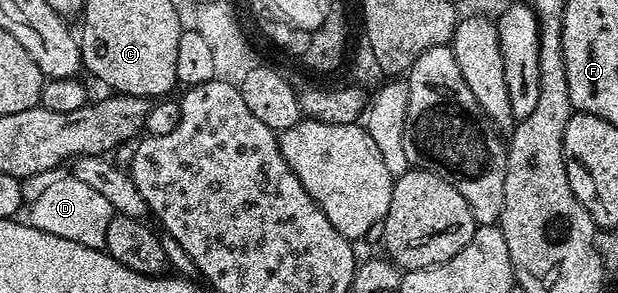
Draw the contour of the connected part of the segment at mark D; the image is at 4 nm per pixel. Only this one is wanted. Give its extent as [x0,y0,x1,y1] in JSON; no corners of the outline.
[28,175,116,249]

